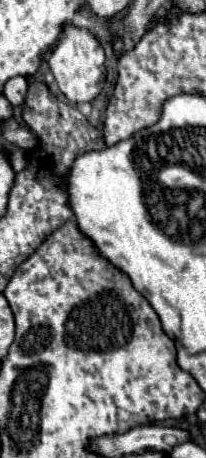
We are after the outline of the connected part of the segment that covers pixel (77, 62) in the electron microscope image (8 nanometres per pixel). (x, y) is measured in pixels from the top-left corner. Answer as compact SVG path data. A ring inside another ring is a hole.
M73 24L65 26L63 38L57 42L51 58L49 58L49 68L57 80L59 90L65 94L65 98L73 104L81 102L91 102L99 96L103 82L105 82L105 54L101 44L95 40L95 36L89 30L77 28Z

